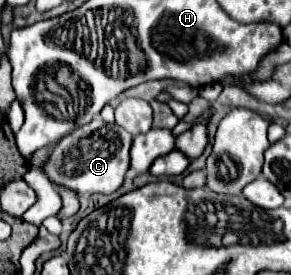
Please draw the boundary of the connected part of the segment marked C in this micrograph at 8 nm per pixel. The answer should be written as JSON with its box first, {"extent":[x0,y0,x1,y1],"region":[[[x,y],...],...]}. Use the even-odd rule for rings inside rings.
{"extent":[42,115,132,195],"region":[[[98,115],[92,119],[92,123],[74,129],[70,135],[66,135],[66,139],[52,147],[46,163],[42,165],[42,173],[50,179],[50,183],[66,187],[76,195],[110,195],[122,185],[128,171],[130,143],[132,135],[128,131],[116,123],[104,123]]]}

